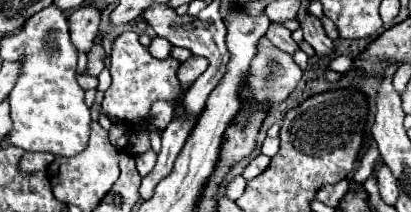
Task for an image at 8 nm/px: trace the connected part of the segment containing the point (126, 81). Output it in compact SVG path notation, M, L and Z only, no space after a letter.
M126 31L116 37L110 57L110 73L112 73L112 85L104 95L104 109L110 117L116 117L120 123L132 123L138 117L148 117L148 111L154 101L164 99L168 103L174 103L180 95L180 83L176 77L176 71L180 67L180 61L168 57L164 61L154 59L148 51L148 47L138 43L138 35L134 31Z

